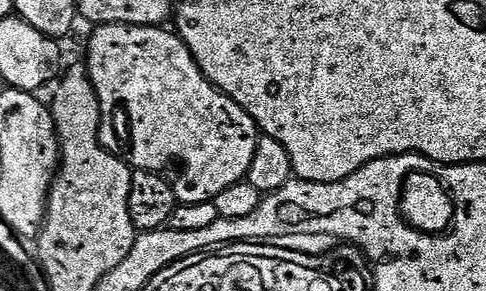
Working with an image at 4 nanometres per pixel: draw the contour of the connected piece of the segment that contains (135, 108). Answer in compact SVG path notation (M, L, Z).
M98 24L94 30L93 37L88 40L87 67L89 77L91 78L97 97L101 103L102 113L106 117L113 116L120 106L125 111L125 116L129 119L129 156L134 169L143 172L160 172L164 173L165 168L169 168L172 164L177 164L177 168L181 173L177 177L172 177L171 183L175 194L177 195L178 204L194 204L195 202L207 202L213 200L219 194L223 194L223 190L227 190L227 186L235 186L239 181L246 179L249 175L249 167L251 166L251 158L255 158L255 146L259 129L256 122L251 118L251 114L247 114L247 110L243 110L243 106L239 106L225 92L219 91L210 80L203 74L203 70L195 62L195 58L191 54L191 50L182 42L176 31L170 30L165 26L139 26L138 24Z

